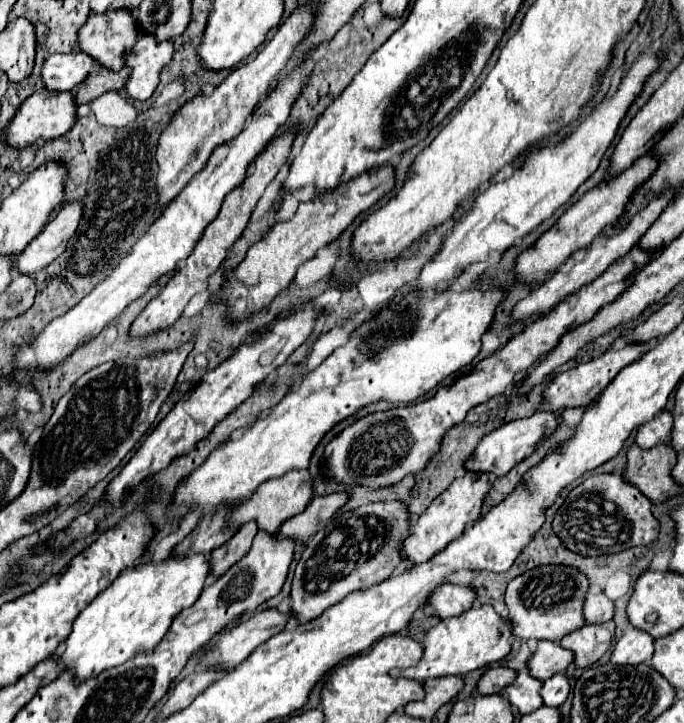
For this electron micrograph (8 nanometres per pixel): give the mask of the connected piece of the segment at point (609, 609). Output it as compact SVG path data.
M602 591L588 593L584 603L584 617L588 623L604 623L614 617L614 601L608 599Z

